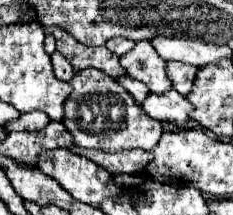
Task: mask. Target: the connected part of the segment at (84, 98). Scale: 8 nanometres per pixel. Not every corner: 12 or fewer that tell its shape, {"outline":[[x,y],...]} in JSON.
{"outline":[[76,72],[64,126],[76,146],[152,150],[162,124],[114,78]]}

